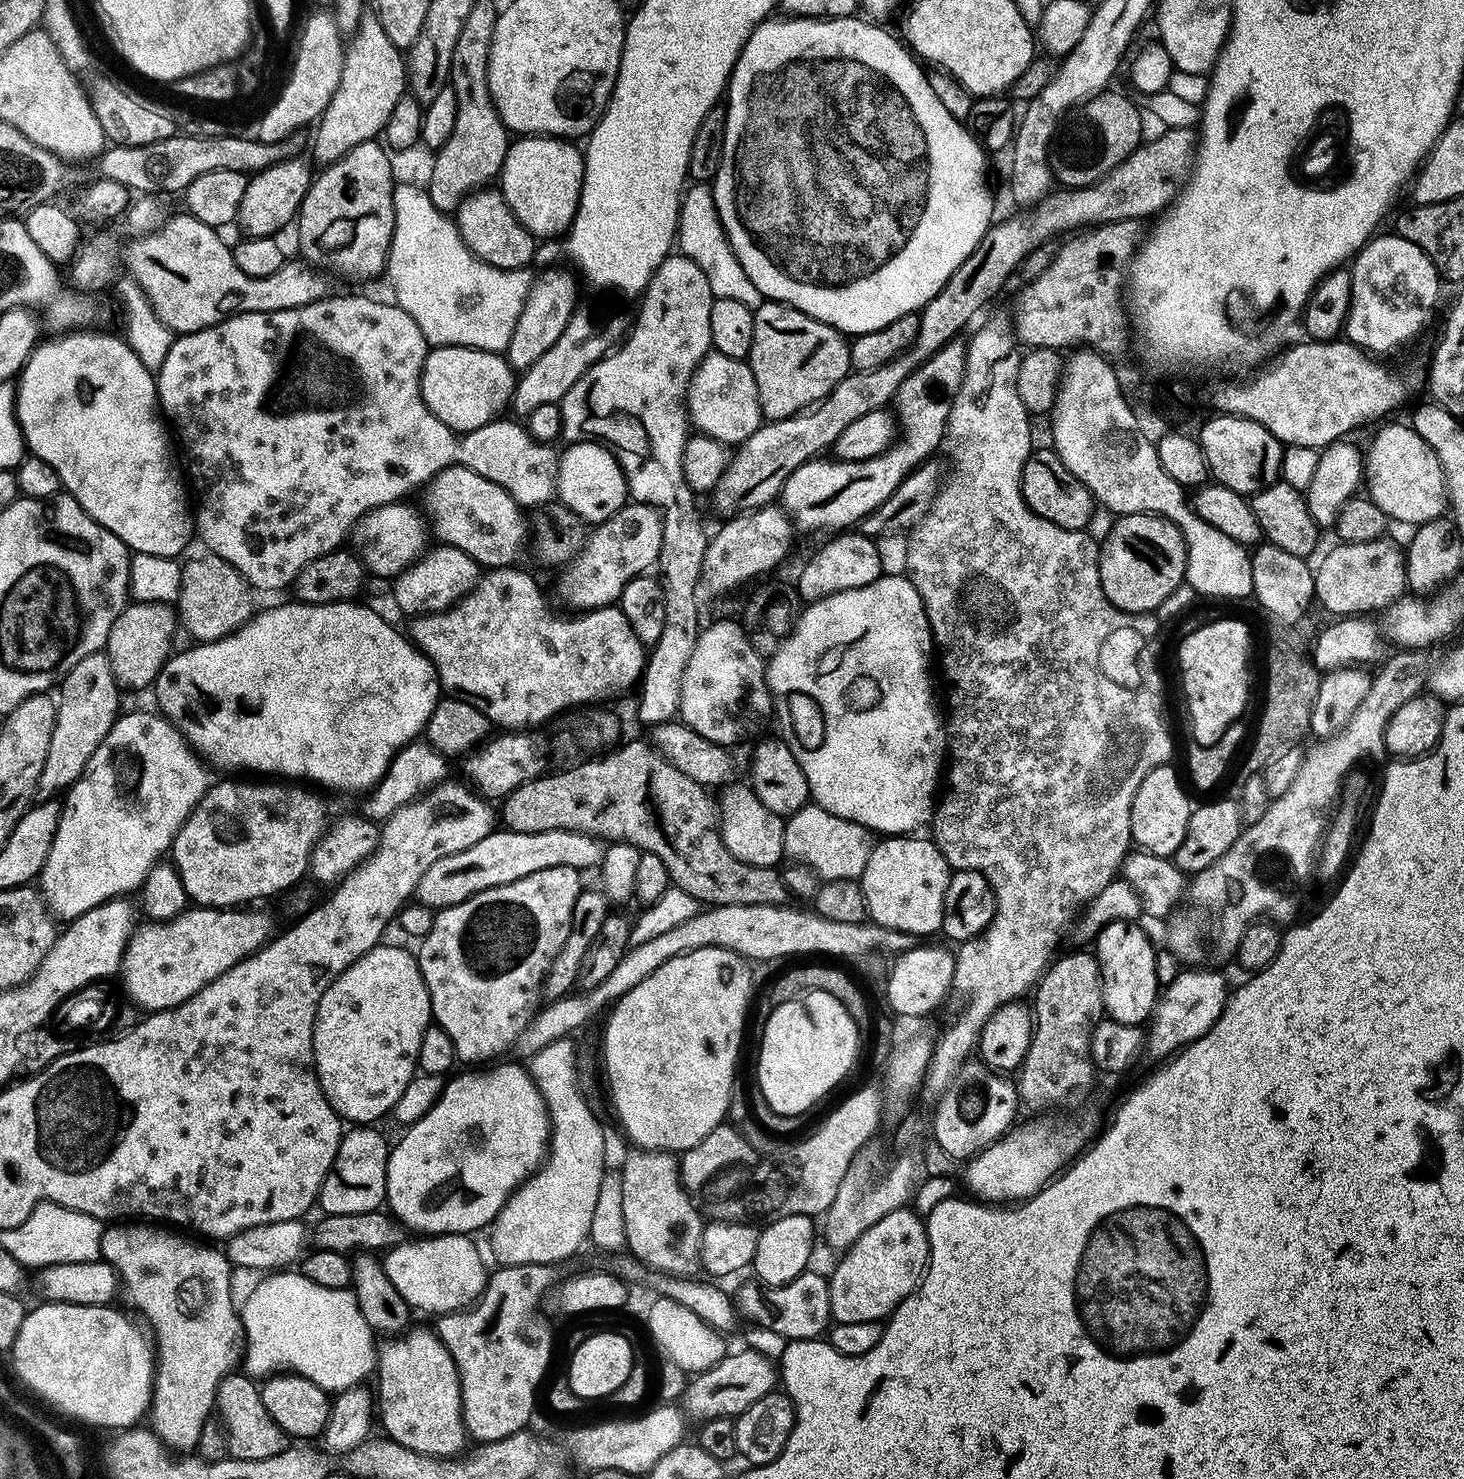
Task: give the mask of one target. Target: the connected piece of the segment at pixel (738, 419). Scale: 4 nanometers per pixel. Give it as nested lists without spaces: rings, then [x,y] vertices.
[[[715,350],[709,351],[704,361],[696,367],[688,387],[688,419],[697,433],[729,446],[738,446],[746,438],[750,438],[750,434],[754,434],[754,430],[758,430],[762,423],[758,386],[754,382],[752,367],[743,360],[726,358],[726,354]]]

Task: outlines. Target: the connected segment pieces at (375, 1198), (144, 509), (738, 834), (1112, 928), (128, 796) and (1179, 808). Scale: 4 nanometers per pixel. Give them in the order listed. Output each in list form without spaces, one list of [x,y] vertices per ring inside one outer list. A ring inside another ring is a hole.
[[[352,1126],[349,1129],[341,1135],[338,1154],[320,1187],[318,1208],[330,1216],[377,1211],[388,1195],[390,1140],[376,1126]]]
[[[68,330],[60,336],[57,340],[48,340],[45,342],[40,342],[33,349],[32,353],[29,355],[28,360],[24,364],[24,368],[21,369],[18,375],[18,382],[20,382],[20,388],[18,384],[18,391],[15,393],[14,399],[16,401],[16,419],[20,422],[20,432],[24,435],[24,443],[26,445],[27,451],[31,453],[33,457],[41,459],[42,462],[48,463],[53,467],[53,470],[57,472],[57,476],[60,479],[63,491],[67,495],[73,496],[76,501],[82,506],[82,510],[86,510],[86,514],[90,514],[90,518],[94,518],[102,526],[106,526],[106,530],[110,530],[118,538],[122,538],[122,542],[136,554],[150,554],[151,556],[170,556],[173,558],[179,557],[179,552],[187,546],[191,540],[194,540],[194,516],[190,511],[190,500],[184,497],[184,488],[186,492],[186,484],[183,479],[182,481],[176,477],[176,472],[172,469],[172,448],[168,445],[168,436],[164,433],[164,428],[166,429],[165,421],[162,419],[161,413],[158,411],[158,397],[156,395],[156,382],[153,373],[149,372],[146,366],[142,366],[142,362],[138,358],[138,354],[134,354],[134,350],[129,346],[127,339],[121,338],[120,340],[116,336],[111,336],[108,332],[88,332],[92,330]]]
[[[729,783],[721,789],[721,796],[718,796],[718,823],[720,826],[720,836],[723,838],[723,844],[734,858],[740,862],[746,862],[747,865],[762,866],[763,868],[777,867],[780,860],[785,857],[783,838],[785,836],[785,819],[770,810],[760,802],[757,794],[747,783],[736,784]]]
[[[1130,920],[1110,922],[1096,936],[1094,955],[1100,967],[1105,1013],[1118,1022],[1143,1025],[1155,1009],[1161,985],[1155,976],[1157,949],[1140,926]]]
[[[125,711],[113,724],[113,728],[109,730],[101,742],[101,745],[94,750],[89,760],[86,762],[85,769],[82,770],[81,776],[68,788],[66,795],[62,800],[60,809],[60,821],[58,822],[58,830],[54,834],[54,842],[50,854],[44,863],[44,869],[41,870],[38,877],[38,888],[44,897],[44,902],[48,906],[49,912],[53,917],[59,918],[64,922],[76,920],[82,914],[86,914],[88,910],[94,910],[94,906],[105,904],[107,900],[115,900],[117,898],[127,897],[128,892],[134,893],[141,887],[149,870],[154,867],[161,859],[160,856],[171,849],[174,838],[178,834],[178,830],[186,822],[186,818],[196,808],[196,803],[208,793],[210,787],[210,779],[208,780],[209,765],[198,755],[197,749],[193,748],[179,728],[172,723],[171,720],[163,715],[152,712],[128,712]]]
[[[1171,763],[1150,770],[1146,778],[1142,778],[1142,786],[1138,786],[1138,794],[1134,794],[1130,826],[1132,839],[1137,849],[1152,852],[1155,856],[1175,857],[1178,846],[1182,846],[1182,838],[1186,838],[1186,826],[1190,822],[1190,814],[1194,807],[1188,801],[1184,788],[1180,785],[1180,776],[1172,769]]]

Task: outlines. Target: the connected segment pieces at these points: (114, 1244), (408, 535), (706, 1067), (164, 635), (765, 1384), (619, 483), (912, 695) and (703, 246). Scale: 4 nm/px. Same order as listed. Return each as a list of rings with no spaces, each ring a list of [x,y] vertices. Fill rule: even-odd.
[[[112,1222],[105,1227],[100,1239],[101,1257],[116,1271],[122,1300],[124,1296],[125,1302],[133,1308],[131,1311],[141,1312],[143,1323],[152,1327],[154,1375],[150,1427],[160,1437],[161,1444],[176,1454],[188,1454],[197,1447],[203,1424],[213,1415],[218,1386],[233,1371],[232,1363],[241,1359],[242,1341],[245,1339],[237,1305],[232,1305],[233,1264],[219,1247],[191,1238],[196,1239],[156,1222]],[[191,1280],[200,1280],[200,1292],[204,1295],[204,1301],[197,1306],[196,1312],[187,1312],[180,1301],[180,1291]]]
[[[409,502],[383,504],[370,510],[352,529],[350,537],[354,551],[371,575],[384,575],[395,578],[404,572],[414,561],[420,559],[429,547],[430,525],[419,507]]]
[[[700,948],[684,952],[662,962],[649,977],[642,979],[628,993],[611,1005],[608,1025],[604,1028],[604,1072],[608,1075],[608,1096],[616,1111],[620,1128],[638,1148],[656,1149],[675,1154],[685,1152],[690,1146],[702,1142],[714,1126],[725,1123],[728,1104],[734,1098],[732,1083],[736,1080],[736,1059],[740,1056],[740,1039],[744,1036],[744,1015],[748,1012],[748,999],[752,996],[752,972],[749,961],[737,952],[724,948]]]
[[[137,601],[125,605],[122,614],[110,628],[104,647],[119,687],[126,690],[151,687],[172,654],[176,630],[178,631],[177,611],[167,601]]]
[[[749,1350],[744,1354],[724,1355],[713,1368],[695,1373],[687,1381],[687,1388],[682,1395],[682,1408],[691,1419],[693,1416],[696,1422],[723,1416],[735,1418],[742,1415],[750,1406],[754,1406],[758,1398],[774,1391],[777,1384],[777,1365],[760,1352]]]
[[[595,442],[568,444],[565,449],[560,456],[560,469],[556,472],[556,492],[559,503],[574,510],[574,514],[588,521],[589,525],[595,526],[602,523],[603,520],[609,520],[619,508],[624,507],[629,499],[628,483],[624,480],[624,471],[620,469],[620,463],[603,444]]]
[[[907,575],[885,576],[870,582],[860,589],[846,589],[844,592],[834,593],[832,596],[813,600],[800,613],[800,621],[796,628],[782,642],[779,650],[767,661],[768,691],[774,701],[775,719],[780,719],[779,735],[789,745],[805,775],[808,790],[813,801],[830,814],[838,818],[848,819],[850,822],[860,823],[873,834],[887,834],[888,836],[902,836],[917,831],[919,824],[927,825],[934,812],[934,797],[938,792],[938,781],[942,776],[942,765],[946,760],[946,724],[942,719],[942,712],[936,709],[936,696],[932,693],[932,672],[928,667],[934,664],[934,641],[932,627],[928,625],[928,615],[924,609],[922,598],[918,590],[912,585]],[[804,716],[820,716],[816,724],[821,728],[820,736],[808,732],[808,720]]]
[[[692,182],[685,187],[680,202],[678,248],[683,256],[698,262],[702,274],[706,274],[706,282],[710,282],[710,290],[715,299],[731,298],[733,302],[742,302],[742,306],[753,310],[765,303],[763,294],[758,290],[758,286],[754,286],[754,282],[750,282],[750,274],[742,270],[742,262],[738,262],[738,254],[734,254],[730,246],[728,235],[714,206],[711,183]]]

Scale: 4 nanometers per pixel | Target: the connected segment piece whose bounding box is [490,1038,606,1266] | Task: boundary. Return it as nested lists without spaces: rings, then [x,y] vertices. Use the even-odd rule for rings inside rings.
[[[561,1038],[554,1040],[542,1046],[542,1050],[538,1050],[538,1054],[534,1054],[532,1059],[527,1061],[526,1067],[528,1073],[532,1076],[532,1081],[538,1086],[538,1090],[544,1099],[544,1105],[548,1111],[548,1122],[550,1125],[550,1135],[548,1137],[548,1150],[544,1158],[543,1164],[512,1193],[512,1197],[508,1199],[502,1206],[502,1210],[496,1215],[496,1219],[490,1225],[490,1233],[492,1232],[492,1252],[496,1255],[496,1264],[507,1266],[509,1264],[556,1264],[564,1260],[567,1256],[572,1256],[580,1248],[580,1243],[589,1239],[591,1230],[591,1219],[594,1213],[594,1206],[597,1205],[598,1190],[602,1183],[603,1174],[606,1169],[604,1163],[604,1128],[600,1125],[598,1117],[592,1113],[590,1105],[584,1101],[584,1096],[580,1093],[580,1084],[576,1081],[576,1044],[572,1038]]]

